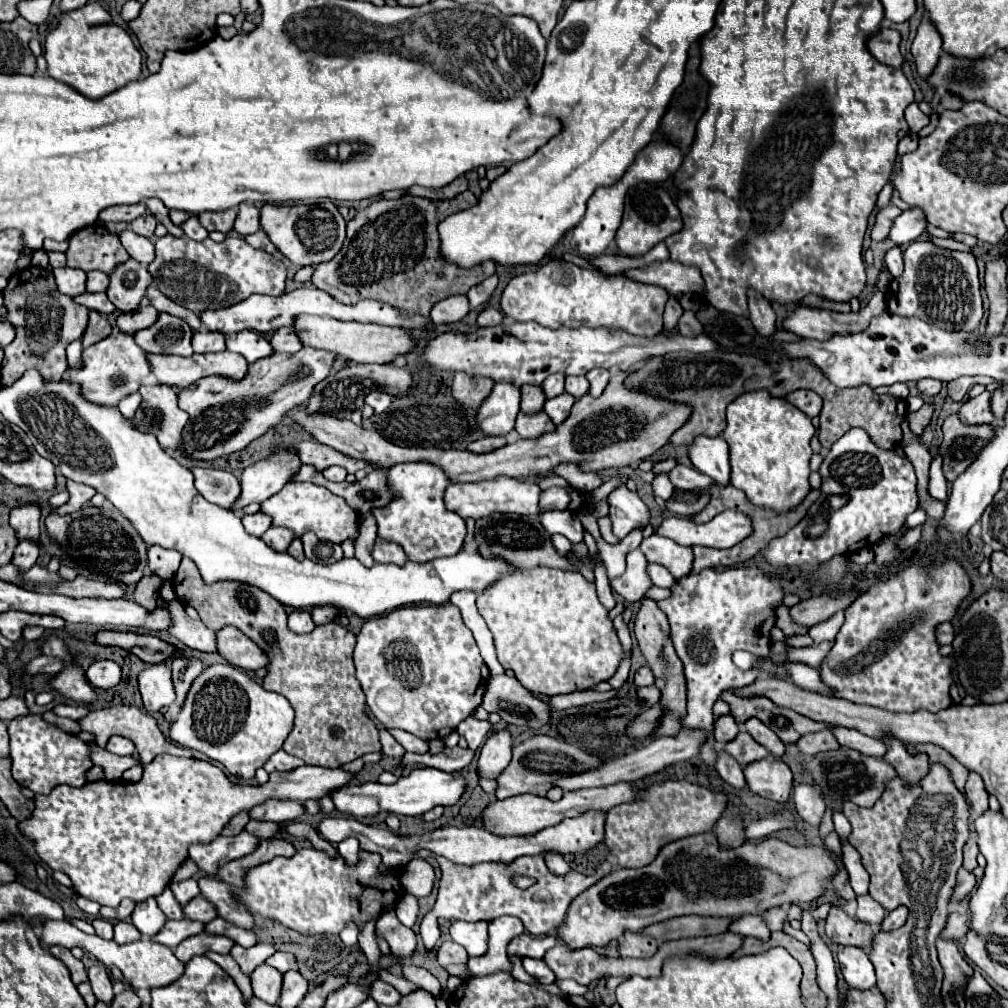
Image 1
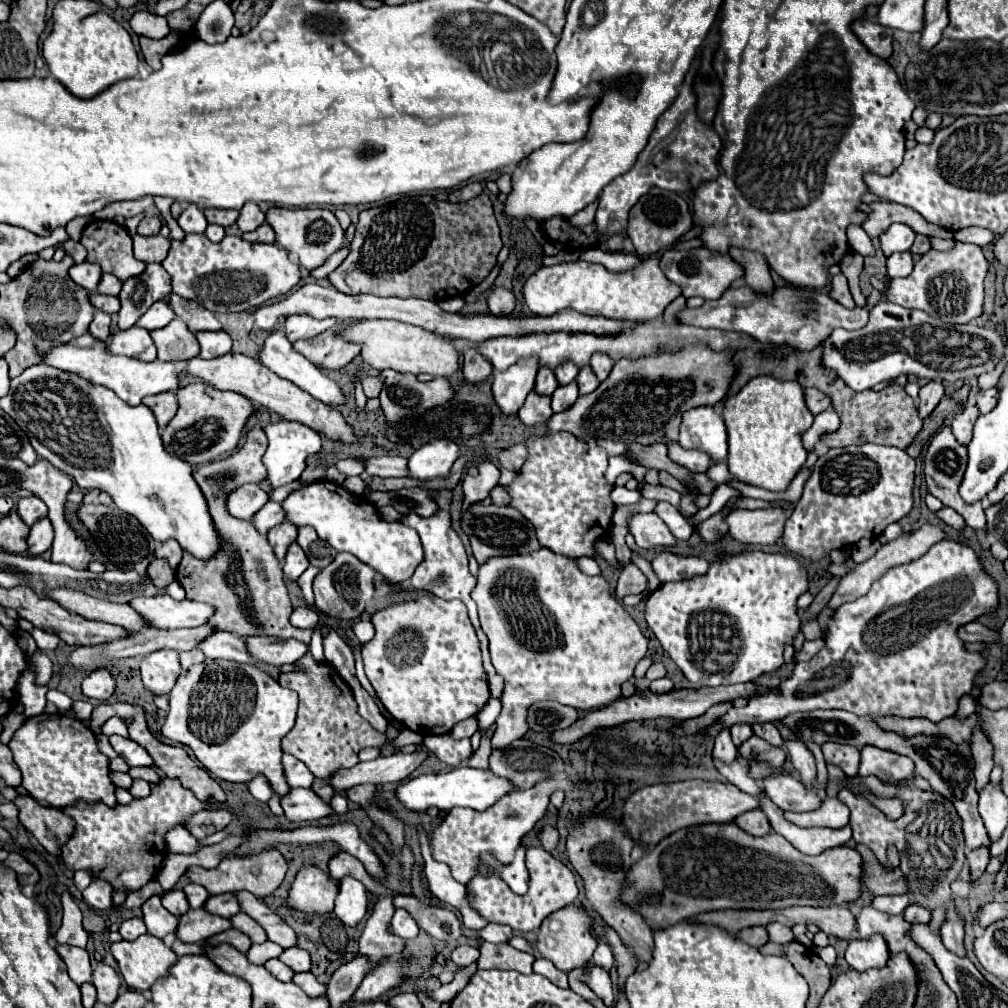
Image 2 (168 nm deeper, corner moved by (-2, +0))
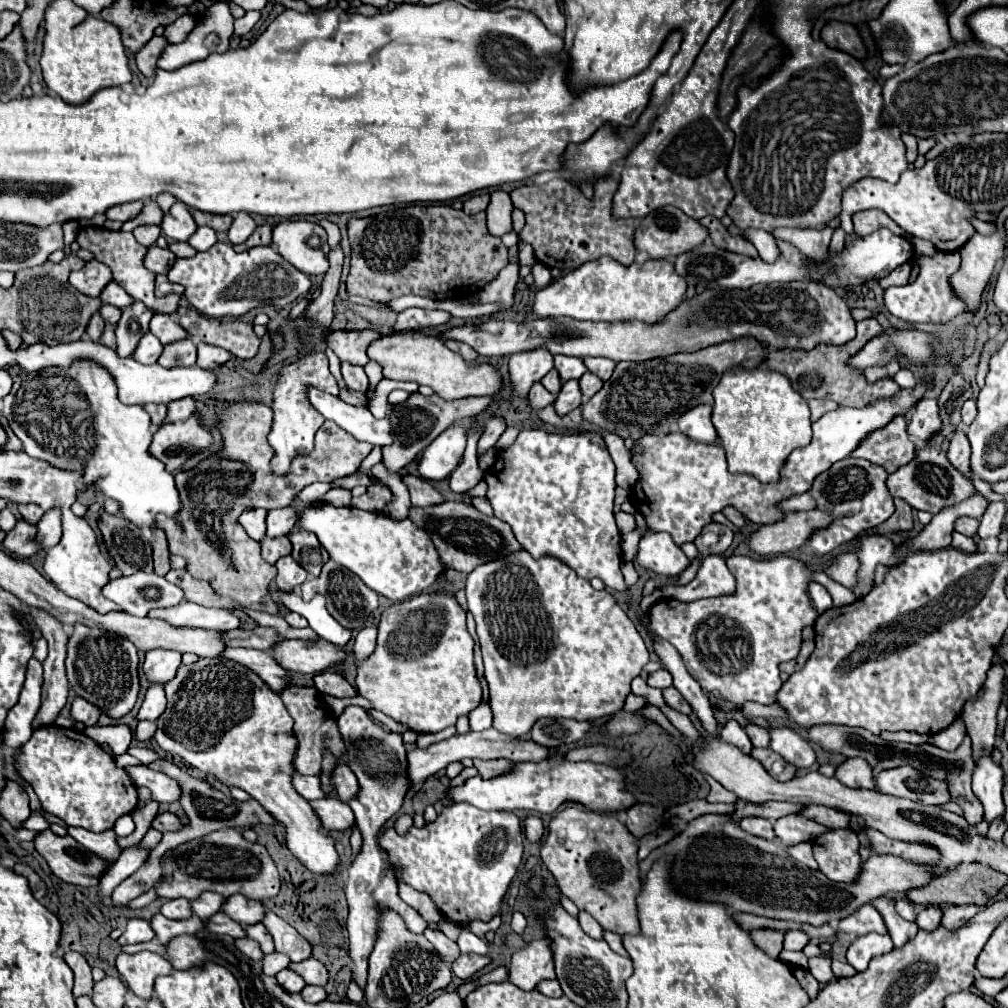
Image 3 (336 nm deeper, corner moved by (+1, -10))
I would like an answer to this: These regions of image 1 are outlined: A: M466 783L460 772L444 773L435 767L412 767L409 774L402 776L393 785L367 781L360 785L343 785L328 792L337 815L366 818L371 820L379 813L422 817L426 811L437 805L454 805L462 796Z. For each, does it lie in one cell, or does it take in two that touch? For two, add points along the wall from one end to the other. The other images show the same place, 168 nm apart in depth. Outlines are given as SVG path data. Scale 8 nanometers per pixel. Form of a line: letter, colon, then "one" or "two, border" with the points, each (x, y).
A: one

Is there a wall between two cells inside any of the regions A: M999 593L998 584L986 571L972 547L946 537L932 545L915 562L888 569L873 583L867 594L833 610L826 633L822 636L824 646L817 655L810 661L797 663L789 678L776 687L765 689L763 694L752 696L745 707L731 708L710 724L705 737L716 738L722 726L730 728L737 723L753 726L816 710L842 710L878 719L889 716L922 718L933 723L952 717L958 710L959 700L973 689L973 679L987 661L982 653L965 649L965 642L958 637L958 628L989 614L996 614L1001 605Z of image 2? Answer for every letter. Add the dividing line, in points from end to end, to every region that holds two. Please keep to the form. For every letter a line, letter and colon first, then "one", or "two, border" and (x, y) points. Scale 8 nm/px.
A: one

